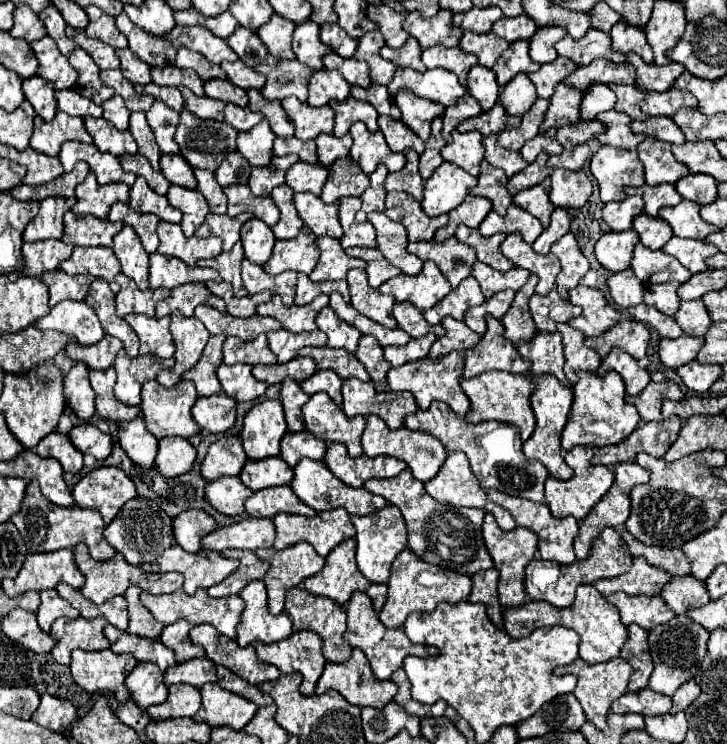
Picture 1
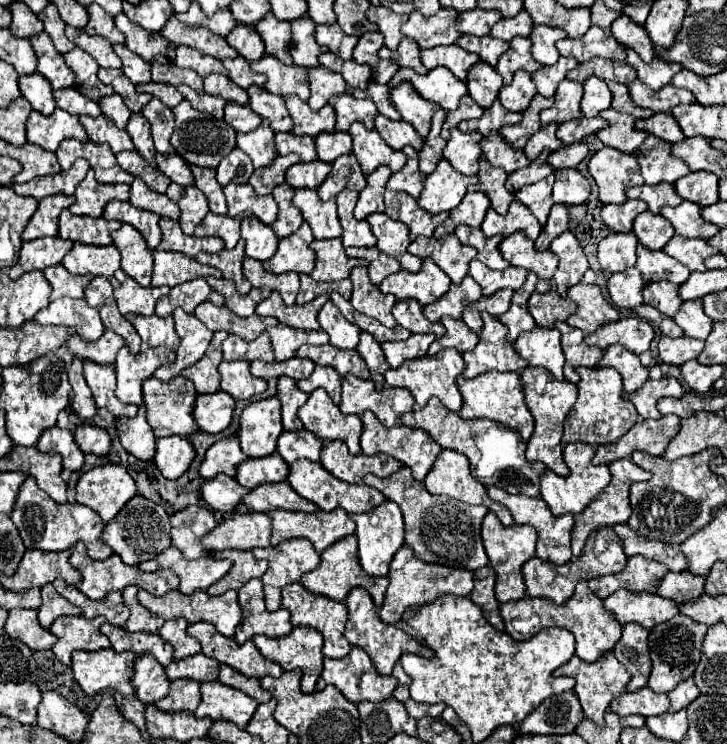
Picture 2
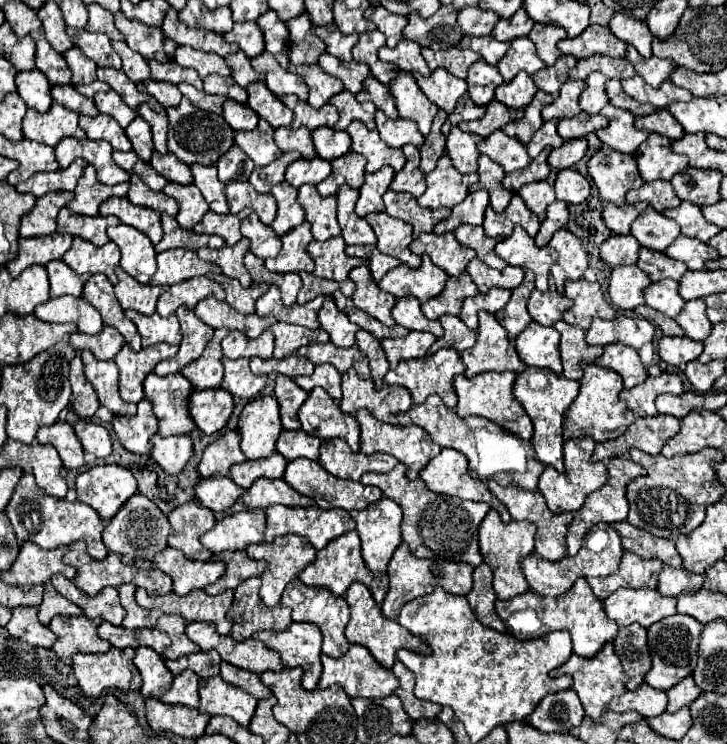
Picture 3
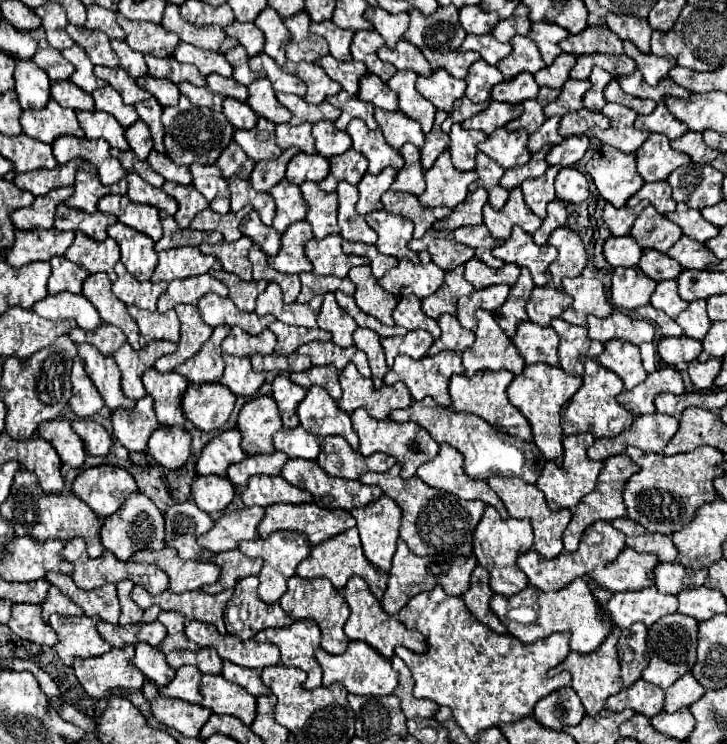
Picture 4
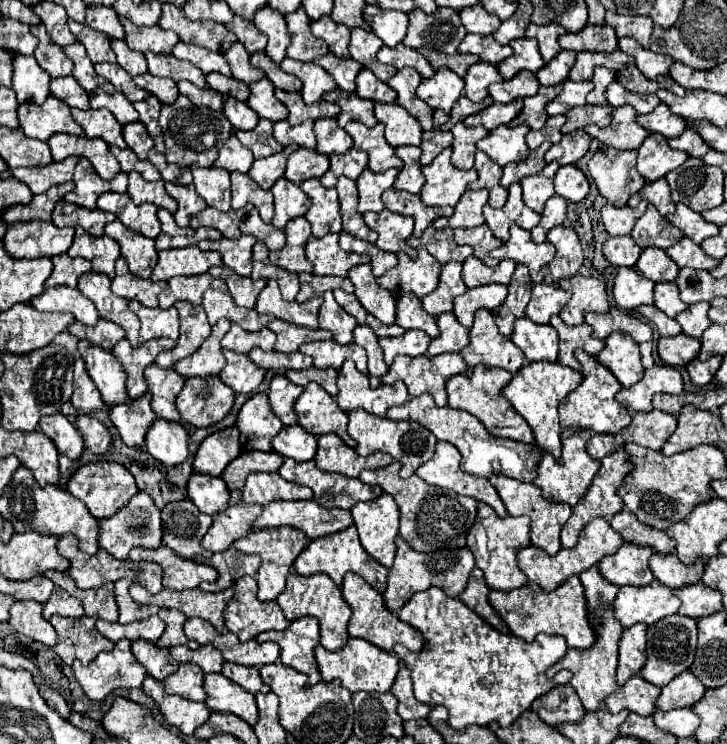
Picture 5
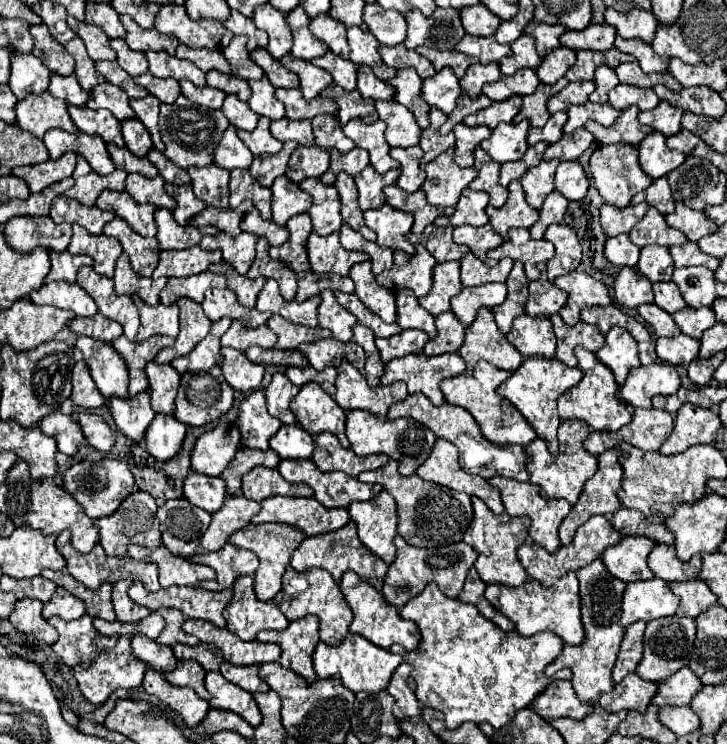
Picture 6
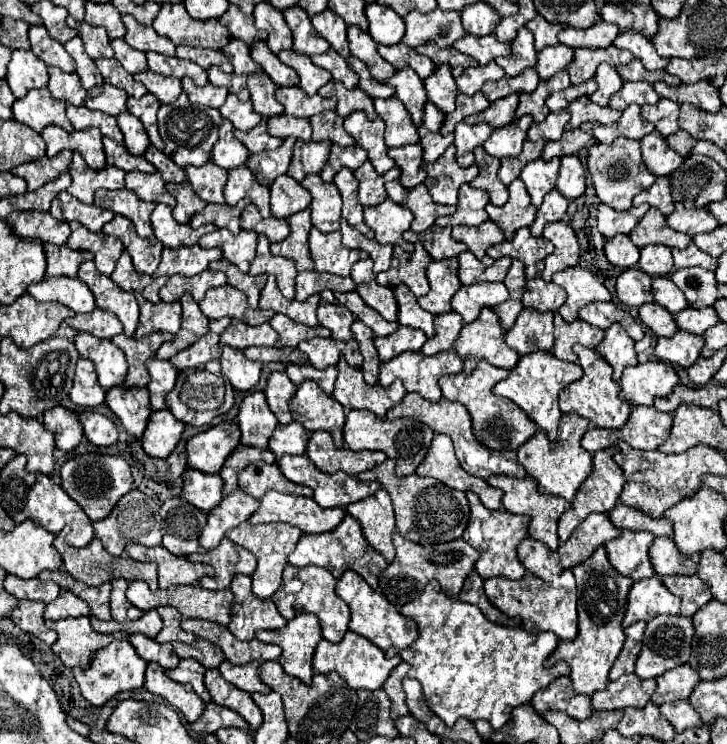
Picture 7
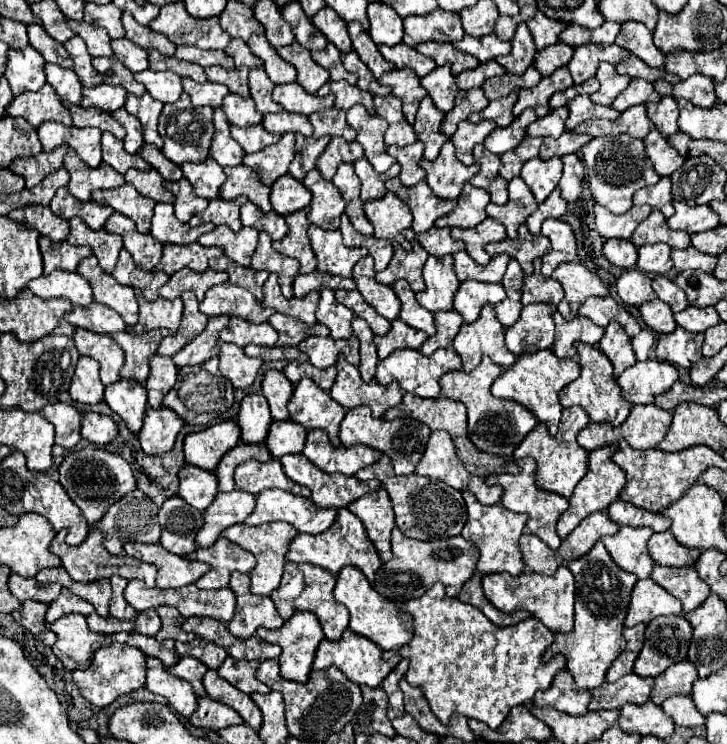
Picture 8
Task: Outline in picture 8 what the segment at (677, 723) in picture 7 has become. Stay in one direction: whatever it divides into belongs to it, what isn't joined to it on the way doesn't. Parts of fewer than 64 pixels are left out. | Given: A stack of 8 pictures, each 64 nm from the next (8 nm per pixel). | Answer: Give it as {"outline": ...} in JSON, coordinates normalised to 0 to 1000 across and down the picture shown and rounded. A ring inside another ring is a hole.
{"outline":[[[924,935],[913,941],[911,952],[933,976],[955,978],[955,976],[968,976],[971,970],[971,965],[957,954],[952,935]]]}

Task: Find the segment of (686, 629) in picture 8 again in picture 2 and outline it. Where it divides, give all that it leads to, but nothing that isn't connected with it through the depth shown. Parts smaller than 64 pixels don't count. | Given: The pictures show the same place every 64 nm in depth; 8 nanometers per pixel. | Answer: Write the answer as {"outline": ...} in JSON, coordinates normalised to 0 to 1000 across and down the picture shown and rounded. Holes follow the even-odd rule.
{"outline":[[[933,825],[924,833],[916,833],[913,839],[902,839],[902,844],[894,847],[894,884],[897,884],[897,906],[891,911],[891,922],[905,933],[919,933],[927,927],[938,914],[955,906],[963,876],[966,876],[966,860],[971,855],[974,841],[957,839],[952,831]]]}

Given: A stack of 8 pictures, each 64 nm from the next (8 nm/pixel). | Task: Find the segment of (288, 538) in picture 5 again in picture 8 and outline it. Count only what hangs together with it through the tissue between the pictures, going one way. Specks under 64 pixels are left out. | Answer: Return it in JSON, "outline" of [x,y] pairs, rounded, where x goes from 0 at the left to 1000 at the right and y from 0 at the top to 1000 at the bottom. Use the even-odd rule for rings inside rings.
{"outline":[[[369,702],[360,707],[338,707],[338,704],[322,704],[316,710],[311,710],[305,715],[308,723],[314,723],[316,728],[333,734],[336,739],[347,742],[352,747],[352,763],[344,769],[344,796],[347,798],[358,798],[358,801],[369,801],[374,793],[380,793],[385,788],[385,777],[388,777],[388,763],[393,755],[393,742],[396,742],[396,731],[399,726],[407,720],[407,710],[402,710],[402,704],[396,702]]]}

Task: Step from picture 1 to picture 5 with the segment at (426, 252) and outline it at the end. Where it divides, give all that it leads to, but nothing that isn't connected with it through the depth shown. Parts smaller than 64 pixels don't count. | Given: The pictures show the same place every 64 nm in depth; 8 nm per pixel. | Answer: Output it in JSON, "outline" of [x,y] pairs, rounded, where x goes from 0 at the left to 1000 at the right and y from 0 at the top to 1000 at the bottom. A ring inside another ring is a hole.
{"outline":[[[586,306],[586,312],[580,315],[580,331],[605,352],[635,352],[638,347],[644,347],[649,341],[649,333],[644,331],[630,331],[622,320],[622,306],[611,306],[611,309],[600,309],[600,306]]]}

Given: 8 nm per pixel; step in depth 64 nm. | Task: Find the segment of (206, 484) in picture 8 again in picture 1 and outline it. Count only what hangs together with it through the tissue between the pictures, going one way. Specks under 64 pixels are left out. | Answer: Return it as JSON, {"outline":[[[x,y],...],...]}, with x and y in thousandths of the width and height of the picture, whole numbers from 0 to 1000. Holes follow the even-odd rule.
{"outline":[[[303,640],[303,645],[286,648],[286,675],[311,694],[327,694],[336,688],[336,672],[347,667],[327,640]]]}

